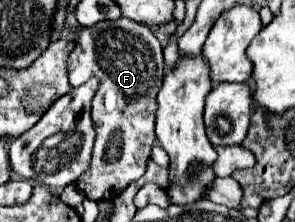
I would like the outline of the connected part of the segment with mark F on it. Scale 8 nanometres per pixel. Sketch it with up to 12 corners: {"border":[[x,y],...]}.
{"border":[[129,18],[77,32],[69,82],[99,78],[77,188],[117,198],[155,142],[163,50]]}

